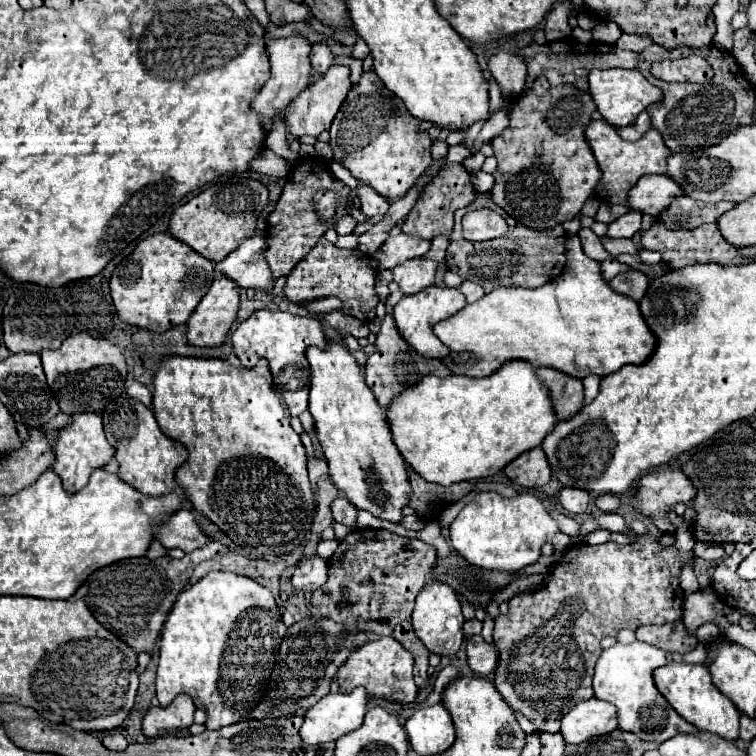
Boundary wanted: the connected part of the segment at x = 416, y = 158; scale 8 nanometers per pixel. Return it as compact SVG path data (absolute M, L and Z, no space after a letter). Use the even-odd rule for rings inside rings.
M372 70L364 72L360 82L348 92L330 126L330 144L334 160L388 200L404 196L432 162L432 138L420 130L420 120L408 114L402 100L396 98Z

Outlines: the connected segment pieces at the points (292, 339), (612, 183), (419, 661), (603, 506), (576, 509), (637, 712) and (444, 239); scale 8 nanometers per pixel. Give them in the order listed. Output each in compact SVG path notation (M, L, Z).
M256 310L238 324L232 332L232 348L242 366L252 368L260 356L264 356L270 364L270 372L276 388L282 392L282 398L288 404L292 416L300 416L308 410L308 388L310 388L310 368L304 356L308 346L326 346L326 336L322 332L322 324L314 316L296 316L282 310Z
M592 120L586 128L586 138L602 168L602 180L596 186L596 196L608 204L628 204L628 192L634 188L638 178L646 174L664 174L668 158L672 156L656 128L650 128L638 142L626 142L606 120Z
M402 622L398 624L398 628L394 628L394 634L392 634L406 650L412 652L416 664L414 664L414 680L418 684L418 688L424 688L426 686L426 680L428 680L428 654L426 652L426 646L422 644L422 640L418 640L418 636L414 634L414 628L410 622Z
M603 494L602 496L597 497L596 505L603 512L611 512L618 508L620 500L618 496L612 494Z
M562 488L558 500L564 506L564 510L568 510L570 514L582 514L582 512L586 512L590 498L588 498L588 492L584 492L584 490Z
M638 640L632 644L618 642L602 652L594 672L594 696L612 702L618 708L618 728L636 734L640 740L652 740L658 744L676 736L678 732L698 732L698 728L686 722L654 686L652 672L664 664L666 656L660 648Z
M436 236L436 238L432 240L432 248L430 248L430 252L426 254L426 258L436 260L436 262L444 260L446 250L448 250L448 244L450 244L450 238L448 238L448 236Z

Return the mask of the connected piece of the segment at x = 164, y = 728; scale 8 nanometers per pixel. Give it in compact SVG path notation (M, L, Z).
M186 694L174 698L170 706L150 706L142 720L142 732L148 738L156 738L160 734L182 732L188 730L194 722L194 700Z

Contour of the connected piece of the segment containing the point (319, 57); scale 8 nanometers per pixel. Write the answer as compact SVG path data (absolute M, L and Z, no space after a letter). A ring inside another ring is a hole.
M322 42L318 44L312 44L312 52L310 52L310 62L312 62L312 68L320 74L324 74L336 60L336 54Z

